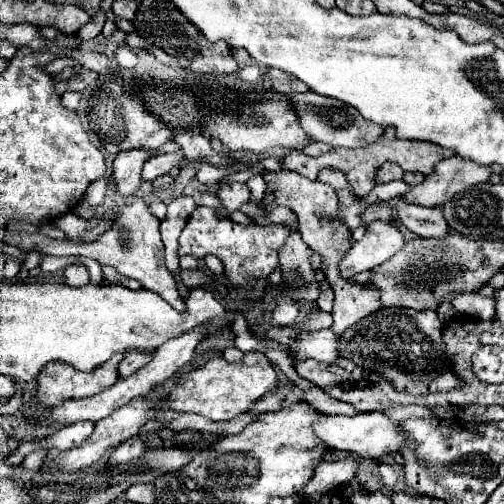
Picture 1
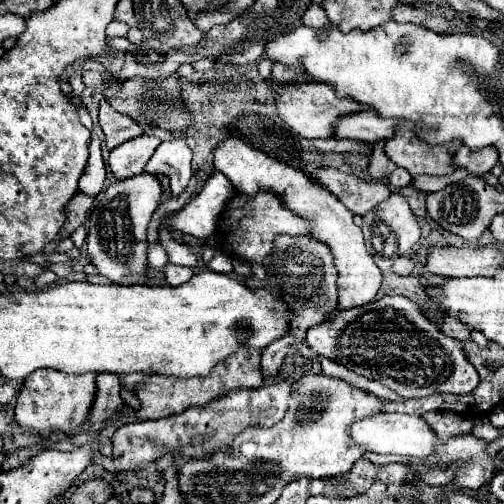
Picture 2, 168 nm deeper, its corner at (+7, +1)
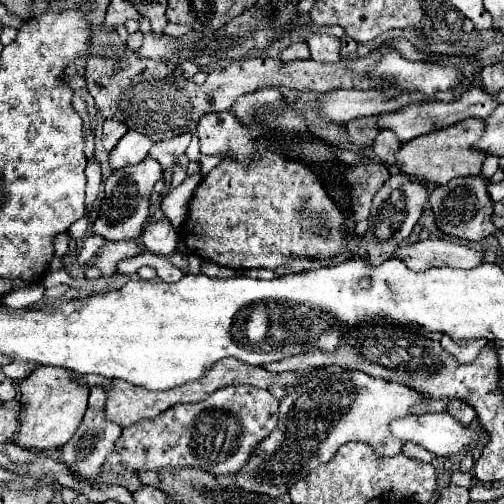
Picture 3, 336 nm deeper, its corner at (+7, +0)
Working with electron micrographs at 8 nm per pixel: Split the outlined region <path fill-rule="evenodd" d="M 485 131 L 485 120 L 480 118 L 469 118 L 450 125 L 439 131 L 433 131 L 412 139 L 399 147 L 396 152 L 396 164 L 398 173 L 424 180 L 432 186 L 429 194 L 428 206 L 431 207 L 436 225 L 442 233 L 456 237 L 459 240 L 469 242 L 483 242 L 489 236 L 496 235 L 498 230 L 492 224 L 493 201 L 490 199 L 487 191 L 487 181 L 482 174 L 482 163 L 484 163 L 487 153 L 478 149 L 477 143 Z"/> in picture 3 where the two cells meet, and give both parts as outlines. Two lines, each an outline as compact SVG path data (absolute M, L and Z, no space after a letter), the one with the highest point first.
M469 118L439 131L416 137L402 144L396 152L398 173L424 180L432 187L446 185L451 179L483 176L482 163L487 153L478 149L477 143L484 131L485 120Z
M484 176L451 179L446 185L430 189L428 206L431 207L436 225L442 233L469 242L483 242L498 230L492 224L493 201L487 191Z

